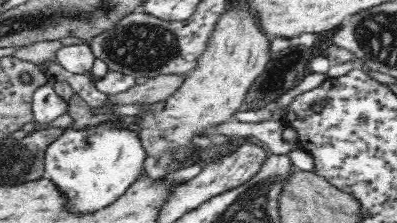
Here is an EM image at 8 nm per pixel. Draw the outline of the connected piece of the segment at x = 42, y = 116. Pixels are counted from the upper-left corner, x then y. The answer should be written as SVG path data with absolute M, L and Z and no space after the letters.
M48 82L34 92L32 109L33 121L38 121L41 126L49 126L61 115L72 112L69 101L56 94L56 91L52 89L52 82Z

